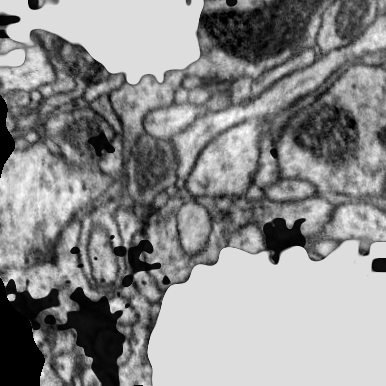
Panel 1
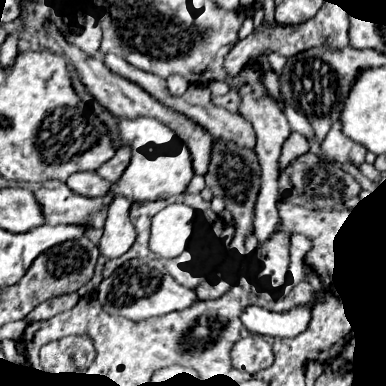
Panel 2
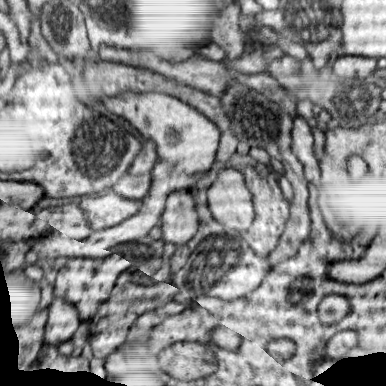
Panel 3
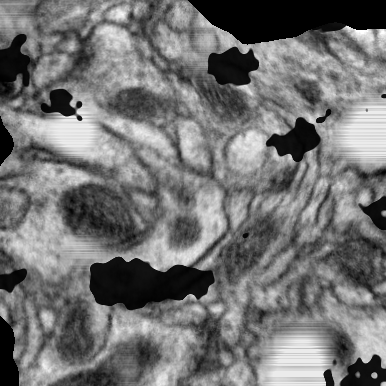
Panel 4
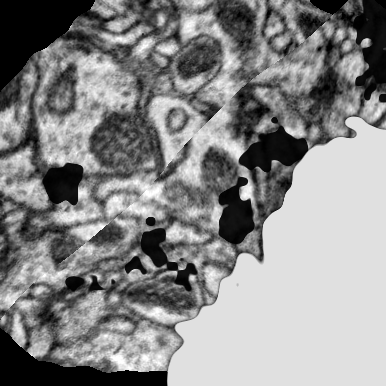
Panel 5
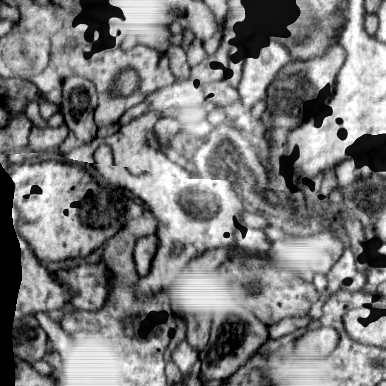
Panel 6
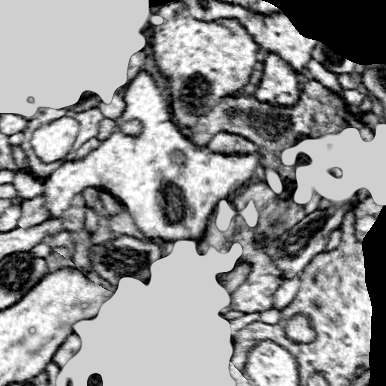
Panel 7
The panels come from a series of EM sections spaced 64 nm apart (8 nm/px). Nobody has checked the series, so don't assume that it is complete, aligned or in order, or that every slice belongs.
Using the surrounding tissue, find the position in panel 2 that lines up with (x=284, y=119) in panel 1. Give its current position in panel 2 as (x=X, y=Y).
(x=123, y=120)

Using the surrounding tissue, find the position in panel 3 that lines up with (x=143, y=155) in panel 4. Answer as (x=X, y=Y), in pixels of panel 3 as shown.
(x=134, y=207)

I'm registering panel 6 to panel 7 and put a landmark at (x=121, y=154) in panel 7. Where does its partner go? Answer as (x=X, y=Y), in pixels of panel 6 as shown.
(x=127, y=150)

